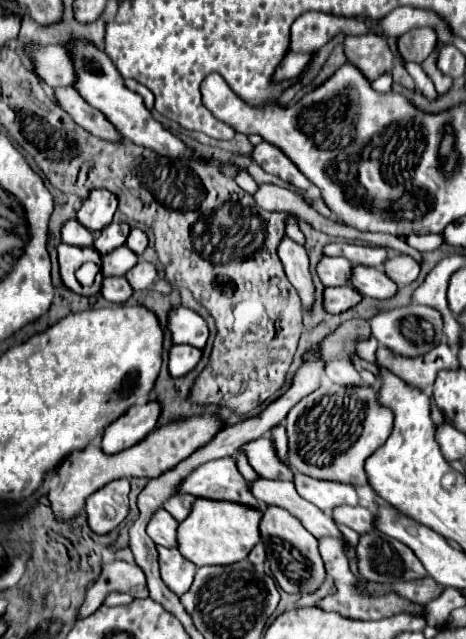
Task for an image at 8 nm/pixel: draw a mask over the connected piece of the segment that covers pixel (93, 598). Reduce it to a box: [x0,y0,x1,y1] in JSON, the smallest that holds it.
[80,560,148,618]

